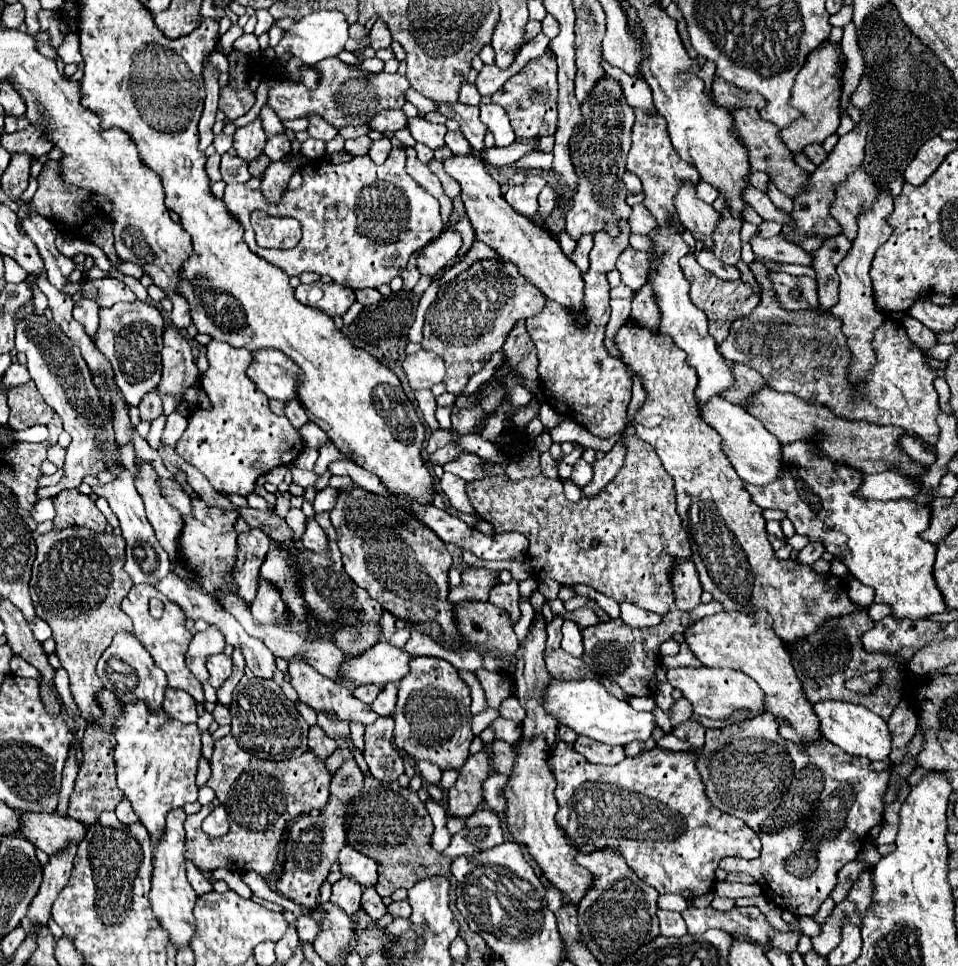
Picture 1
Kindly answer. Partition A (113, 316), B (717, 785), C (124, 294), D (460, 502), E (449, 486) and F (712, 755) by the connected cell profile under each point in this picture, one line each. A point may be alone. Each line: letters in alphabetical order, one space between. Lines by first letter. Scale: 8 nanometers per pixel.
A
B F
C
D E

